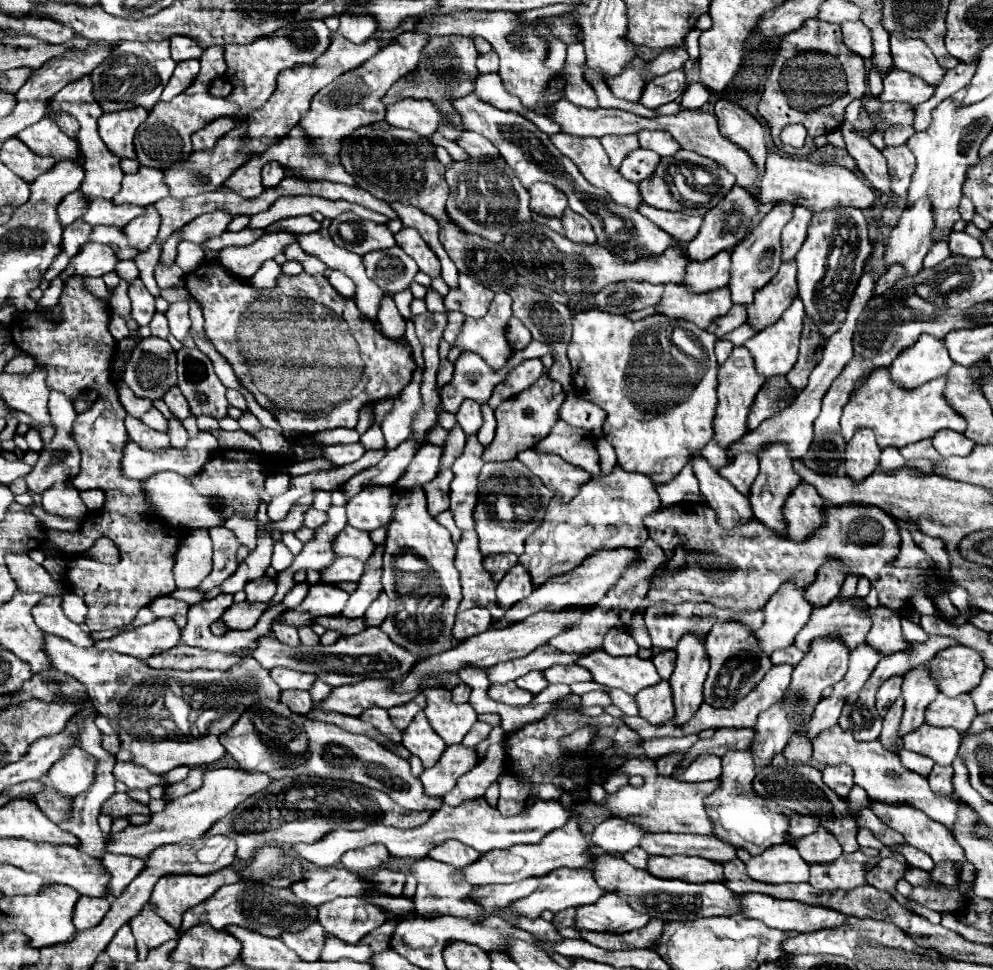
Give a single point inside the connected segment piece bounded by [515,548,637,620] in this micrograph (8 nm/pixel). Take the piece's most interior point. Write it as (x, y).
(586, 585)

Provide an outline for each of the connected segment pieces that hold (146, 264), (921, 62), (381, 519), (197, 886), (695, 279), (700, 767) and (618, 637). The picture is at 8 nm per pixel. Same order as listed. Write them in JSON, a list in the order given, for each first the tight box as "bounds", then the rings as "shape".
[{"bounds":[135,240,161,298],"shape":[[[155,240],[147,252],[141,252],[135,256],[135,264],[139,268],[139,278],[147,284],[147,290],[157,298],[161,294],[155,278],[153,278],[153,272],[155,272],[155,264],[159,260],[159,254],[161,254],[161,242]]]},{"bounds":[891,34,945,86],"shape":[[[899,34],[893,36],[891,42],[895,42],[895,52],[893,52],[895,68],[921,76],[925,82],[933,86],[937,86],[943,80],[945,70],[937,64],[937,58],[923,40],[915,40]]]},{"bounds":[345,486,393,532],"shape":[[[393,486],[365,488],[365,492],[359,492],[345,506],[349,524],[367,532],[387,526],[393,520],[391,496],[393,496]]]},{"bounds":[149,868,239,930],"shape":[[[225,868],[221,872],[205,874],[205,876],[195,876],[195,874],[185,874],[185,876],[165,876],[161,878],[153,894],[149,898],[149,904],[155,906],[157,914],[175,930],[181,928],[183,914],[213,896],[217,888],[225,884],[237,882],[239,876],[233,868]]]},{"bounds":[683,252,731,292],"shape":[[[719,252],[717,256],[709,258],[705,264],[691,262],[685,268],[683,286],[691,292],[711,292],[715,288],[729,284],[729,264],[731,258],[727,252]]]},{"bounds":[675,754,721,782],"shape":[[[715,754],[699,756],[687,770],[675,774],[677,778],[689,782],[703,782],[703,780],[717,780],[721,776],[721,758]]]},{"bounds":[603,628,639,656],"shape":[[[611,628],[609,634],[605,634],[603,640],[603,650],[611,656],[633,656],[637,654],[639,646],[637,642],[631,638],[629,632],[619,630],[619,628]]]}]

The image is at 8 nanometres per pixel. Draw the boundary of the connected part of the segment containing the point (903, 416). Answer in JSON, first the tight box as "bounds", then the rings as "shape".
{"bounds":[841,368,965,450],"shape":[[[885,368],[873,372],[867,378],[867,382],[853,392],[849,404],[843,408],[841,434],[845,442],[849,442],[855,430],[859,428],[873,430],[881,450],[887,446],[903,448],[923,438],[933,438],[943,428],[965,432],[965,420],[961,420],[961,416],[957,416],[957,412],[953,412],[949,404],[945,404],[943,386],[945,386],[945,378],[937,378],[937,380],[931,380],[929,384],[923,384],[921,388],[905,392],[889,380],[889,372]]]}

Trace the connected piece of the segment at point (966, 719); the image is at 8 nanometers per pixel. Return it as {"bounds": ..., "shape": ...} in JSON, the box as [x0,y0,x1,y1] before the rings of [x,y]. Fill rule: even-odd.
{"bounds":[925,694,977,734],"shape":[[[937,694],[937,698],[925,710],[925,724],[929,726],[951,726],[957,732],[965,734],[971,726],[971,720],[977,716],[973,708],[973,700],[969,694],[961,694],[957,698],[947,698]]]}

